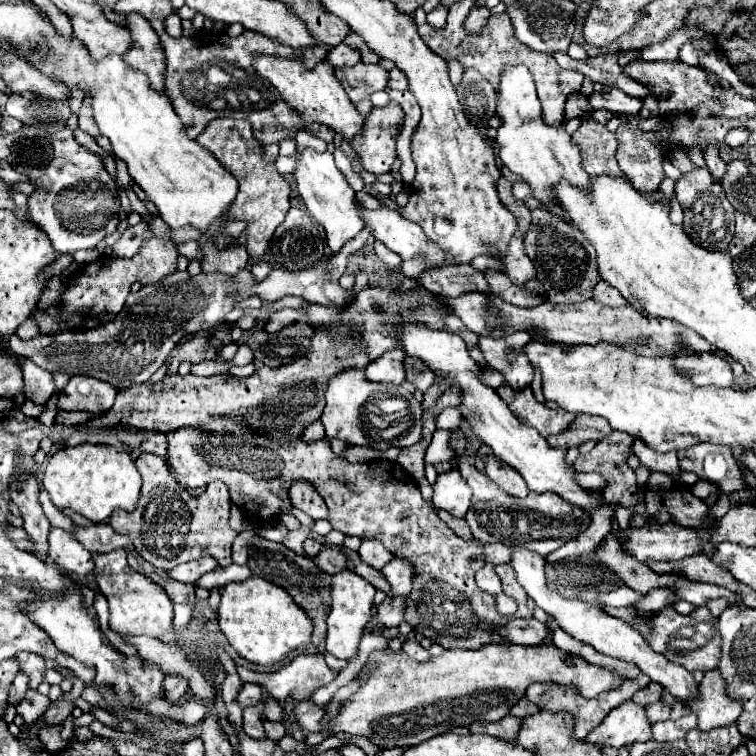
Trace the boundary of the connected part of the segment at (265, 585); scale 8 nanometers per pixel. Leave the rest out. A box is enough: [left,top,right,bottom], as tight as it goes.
[218,577,312,665]

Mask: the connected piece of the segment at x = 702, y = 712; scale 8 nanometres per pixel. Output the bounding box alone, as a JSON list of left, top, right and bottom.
[690,669,742,729]

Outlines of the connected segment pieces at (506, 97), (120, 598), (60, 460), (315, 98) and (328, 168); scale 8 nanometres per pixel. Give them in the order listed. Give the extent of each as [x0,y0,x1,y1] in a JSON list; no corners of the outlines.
[[496,67,590,219],[94,549,172,639],[42,443,140,523],[252,53,364,139],[294,149,364,253]]

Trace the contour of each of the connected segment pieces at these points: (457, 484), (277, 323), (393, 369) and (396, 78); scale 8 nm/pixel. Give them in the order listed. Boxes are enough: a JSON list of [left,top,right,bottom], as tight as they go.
[[432,469,472,517],[264,309,293,333],[366,349,406,383],[388,69,408,91]]

